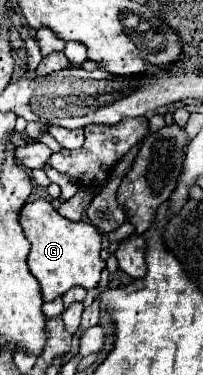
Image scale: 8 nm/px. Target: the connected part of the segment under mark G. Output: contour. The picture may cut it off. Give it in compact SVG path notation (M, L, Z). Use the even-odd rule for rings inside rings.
M35 200L23 206L21 226L27 240L31 242L27 266L31 274L39 280L45 300L55 300L73 286L81 286L85 290L97 288L105 262L99 256L103 244L101 234L95 226L63 218L47 200Z

